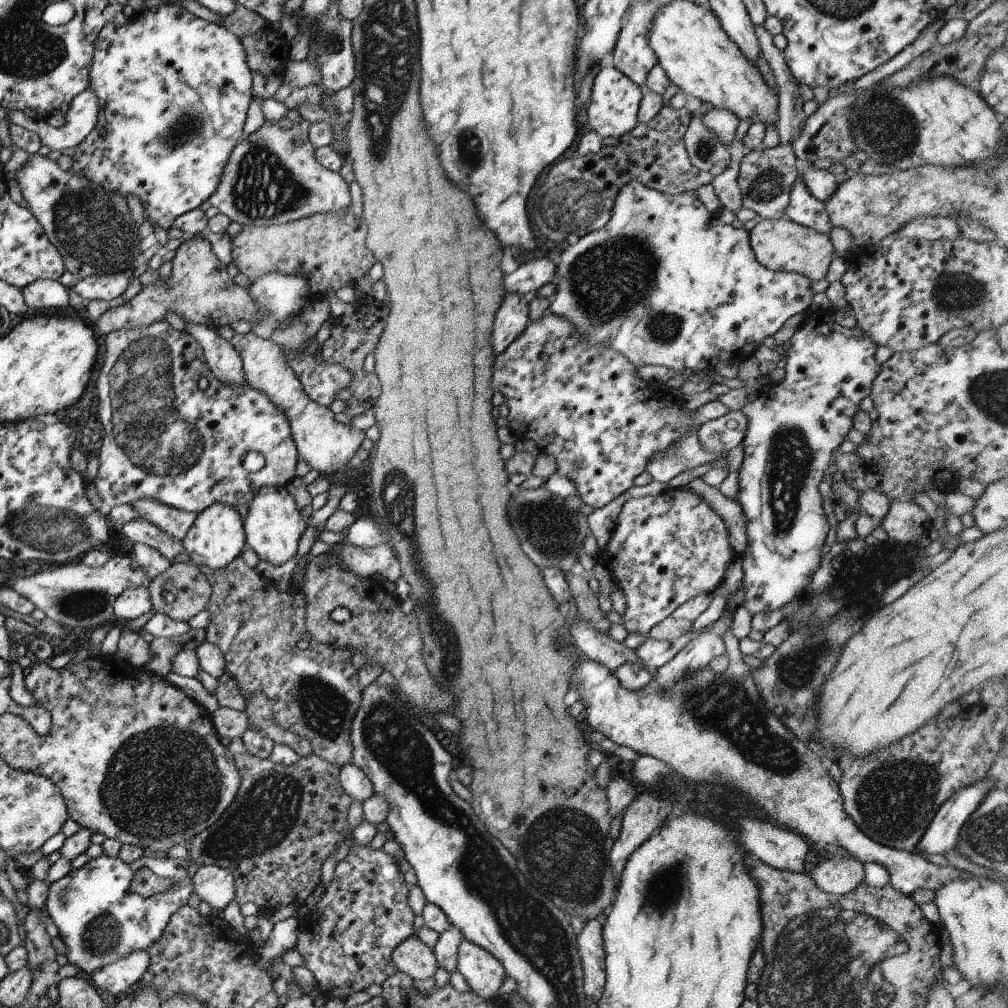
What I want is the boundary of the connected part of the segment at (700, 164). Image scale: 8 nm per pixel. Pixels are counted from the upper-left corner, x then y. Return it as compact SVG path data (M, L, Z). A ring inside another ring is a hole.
M701 104L697 110L691 113L683 140L689 162L696 169L714 177L727 168L729 151L721 144L715 134L709 132L709 129L701 122L700 116L707 109L713 108Z

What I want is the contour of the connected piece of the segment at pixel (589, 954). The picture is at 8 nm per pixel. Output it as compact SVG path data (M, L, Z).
M601 919L586 921L576 935L576 947L583 971L582 991L596 1003L601 998L604 985Z

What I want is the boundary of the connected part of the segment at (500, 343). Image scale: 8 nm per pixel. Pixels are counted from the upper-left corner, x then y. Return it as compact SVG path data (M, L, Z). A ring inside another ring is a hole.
M505 293L496 310L491 330L490 345L494 358L508 347L514 338L528 325L529 296Z

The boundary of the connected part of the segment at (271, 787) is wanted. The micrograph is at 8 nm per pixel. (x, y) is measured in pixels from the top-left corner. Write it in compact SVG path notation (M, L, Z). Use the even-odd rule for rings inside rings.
M238 738L231 739L226 749L237 767L239 788L217 822L193 835L187 842L187 860L198 867L217 865L229 870L234 878L234 901L238 905L253 903L258 908L277 908L277 904L287 904L288 894L292 897L291 904L298 905L321 884L320 866L327 855L341 841L349 838L346 812L352 798L343 792L337 780L339 768L312 752L290 765L273 763L269 758L260 759L247 752Z

